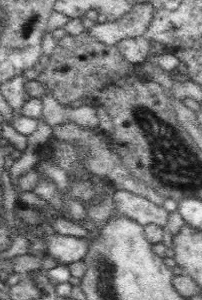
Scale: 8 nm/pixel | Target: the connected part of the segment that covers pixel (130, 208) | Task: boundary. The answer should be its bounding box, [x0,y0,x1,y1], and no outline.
[113,190,169,228]

